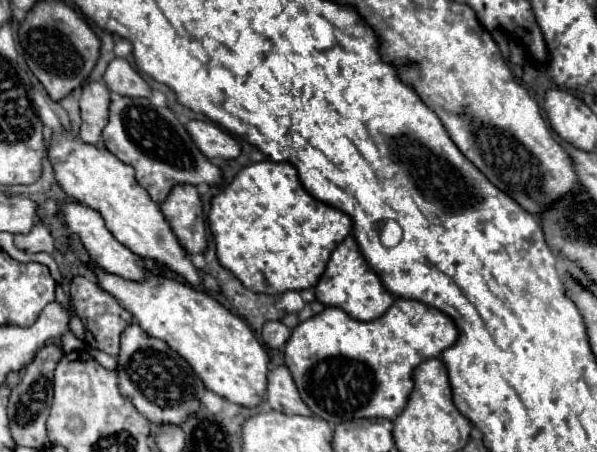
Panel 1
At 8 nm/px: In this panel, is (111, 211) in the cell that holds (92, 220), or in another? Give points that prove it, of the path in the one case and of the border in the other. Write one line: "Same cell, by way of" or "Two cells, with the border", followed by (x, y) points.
Two cells, with the border (75, 202), (86, 204), (88, 207), (98, 211), (98, 213), (101, 213), (106, 222), (106, 227), (112, 232), (112, 235), (120, 243), (128, 247)

